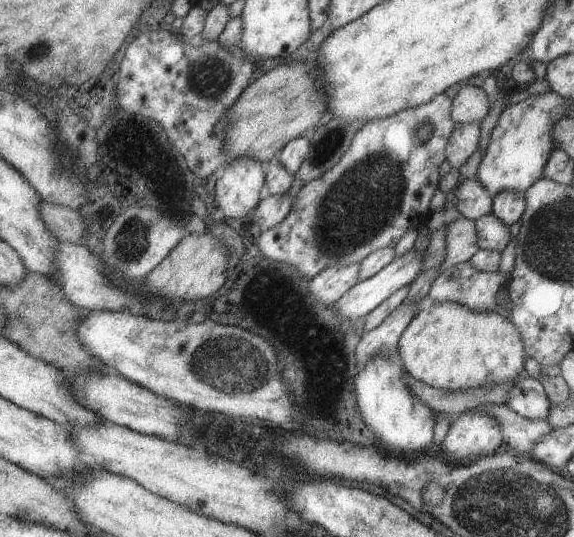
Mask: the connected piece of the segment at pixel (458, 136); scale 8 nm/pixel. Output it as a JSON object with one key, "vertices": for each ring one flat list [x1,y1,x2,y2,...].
{"vertices":[[480,125,456,127,446,145,446,161,450,163,450,167,460,171,460,167,478,149,478,143,480,143]]}

